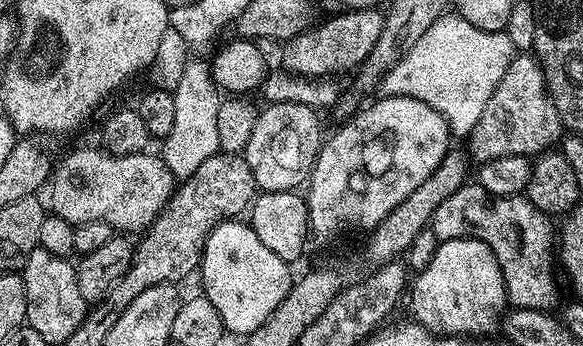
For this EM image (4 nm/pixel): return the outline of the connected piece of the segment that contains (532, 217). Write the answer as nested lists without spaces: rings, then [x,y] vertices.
[[[468,183],[457,191],[453,191],[453,195],[449,195],[449,199],[445,199],[445,203],[441,203],[441,207],[437,207],[437,211],[431,217],[429,227],[440,241],[452,241],[458,237],[476,237],[478,241],[483,241],[495,252],[497,263],[503,268],[503,279],[507,282],[508,290],[531,291],[531,282],[533,279],[537,279],[537,275],[531,273],[531,270],[535,269],[533,259],[539,261],[541,255],[549,255],[545,252],[547,236],[552,234],[545,233],[545,223],[548,220],[548,214],[533,207],[533,203],[527,200],[526,196],[494,198],[477,183]]]

